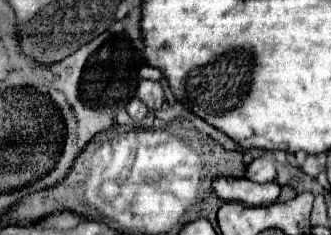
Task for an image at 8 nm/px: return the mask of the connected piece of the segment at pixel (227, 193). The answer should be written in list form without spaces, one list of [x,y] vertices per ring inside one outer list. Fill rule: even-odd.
[[[218,177],[212,187],[220,199],[238,201],[250,207],[274,203],[282,189],[276,181],[256,183],[256,181],[248,181],[246,177]]]

